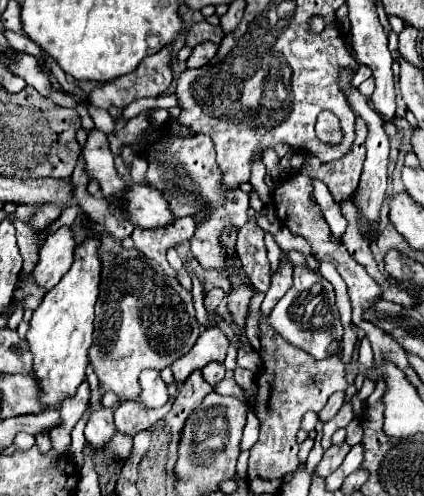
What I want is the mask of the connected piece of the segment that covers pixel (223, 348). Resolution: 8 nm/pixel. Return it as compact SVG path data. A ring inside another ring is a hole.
M219 327L205 329L197 339L193 351L189 351L189 355L185 355L183 359L177 359L177 363L171 365L175 383L183 383L193 371L203 369L211 361L223 363L227 355L227 347L229 347L229 339Z

